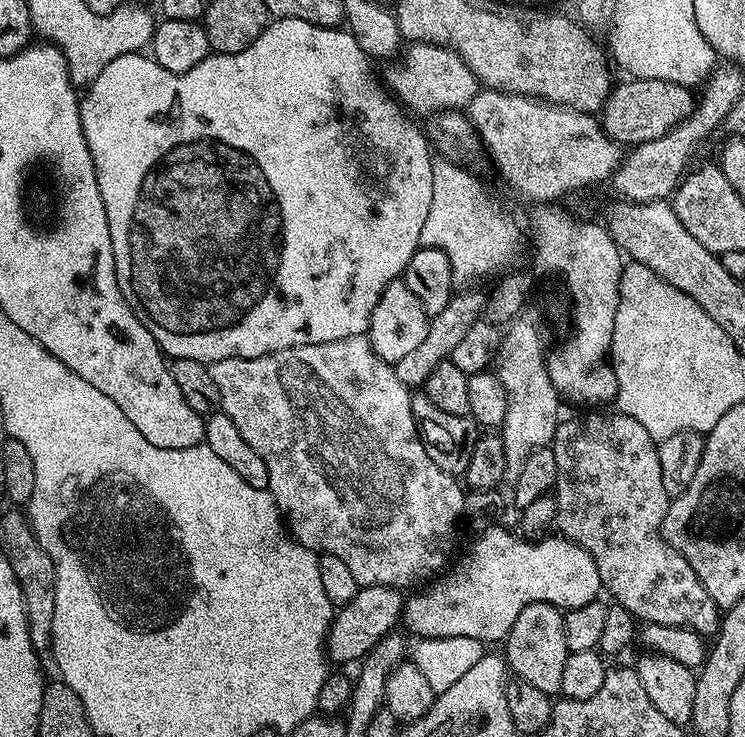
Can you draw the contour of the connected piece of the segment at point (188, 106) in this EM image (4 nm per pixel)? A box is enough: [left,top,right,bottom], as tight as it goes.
[80,18,434,366]

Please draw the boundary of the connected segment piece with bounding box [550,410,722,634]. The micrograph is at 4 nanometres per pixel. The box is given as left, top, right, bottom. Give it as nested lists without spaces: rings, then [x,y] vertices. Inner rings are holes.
[[[592,410],[587,414],[580,414],[584,416],[576,416],[573,420],[566,419],[560,422],[556,426],[556,434],[551,440],[550,447],[554,454],[554,462],[558,462],[558,474],[556,475],[556,487],[554,489],[554,495],[556,497],[556,523],[555,527],[558,529],[559,535],[564,536],[568,540],[574,541],[578,546],[582,546],[590,555],[594,558],[594,566],[598,566],[598,574],[600,575],[600,582],[605,593],[609,592],[612,595],[611,599],[615,603],[620,604],[626,610],[630,610],[630,614],[635,616],[637,621],[647,622],[649,624],[665,624],[666,626],[674,626],[675,628],[692,628],[694,631],[701,634],[712,634],[720,627],[720,621],[722,619],[721,609],[717,608],[714,598],[710,598],[710,594],[706,594],[706,586],[702,586],[702,582],[698,582],[698,574],[694,574],[694,570],[690,570],[690,562],[686,562],[686,558],[682,554],[678,554],[678,550],[674,550],[664,541],[664,535],[660,532],[662,522],[666,518],[666,510],[670,503],[670,497],[666,494],[666,486],[662,486],[662,466],[658,466],[658,444],[650,438],[650,434],[646,434],[646,426],[642,426],[642,422],[638,422],[634,418],[630,418],[625,412],[619,410]]]

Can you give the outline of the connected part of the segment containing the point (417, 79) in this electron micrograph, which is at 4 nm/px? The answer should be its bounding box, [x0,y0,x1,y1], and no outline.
[382,42,478,114]

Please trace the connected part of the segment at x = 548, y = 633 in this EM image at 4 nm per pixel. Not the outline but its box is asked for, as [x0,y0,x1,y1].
[503,602,569,694]

